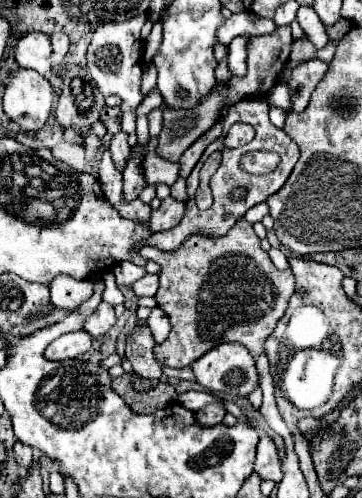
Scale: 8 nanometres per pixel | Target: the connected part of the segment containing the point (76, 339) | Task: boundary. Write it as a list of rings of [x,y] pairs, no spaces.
[[[83,329],[75,331],[75,333],[65,333],[59,339],[55,339],[53,343],[49,343],[49,347],[45,349],[45,357],[53,359],[53,361],[77,359],[91,349],[91,343],[93,343],[93,339]]]

